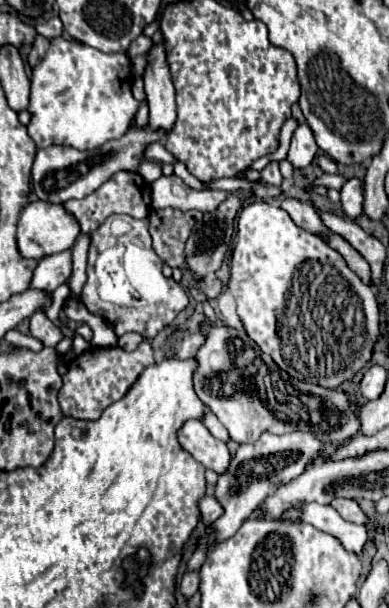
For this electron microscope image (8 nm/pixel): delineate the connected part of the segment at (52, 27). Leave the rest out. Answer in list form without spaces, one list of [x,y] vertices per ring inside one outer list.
[[[52,17],[52,19],[48,19],[46,23],[36,23],[34,29],[36,29],[40,35],[44,35],[44,37],[54,39],[54,37],[58,37],[58,35],[62,33],[62,21],[60,21],[58,17]]]

